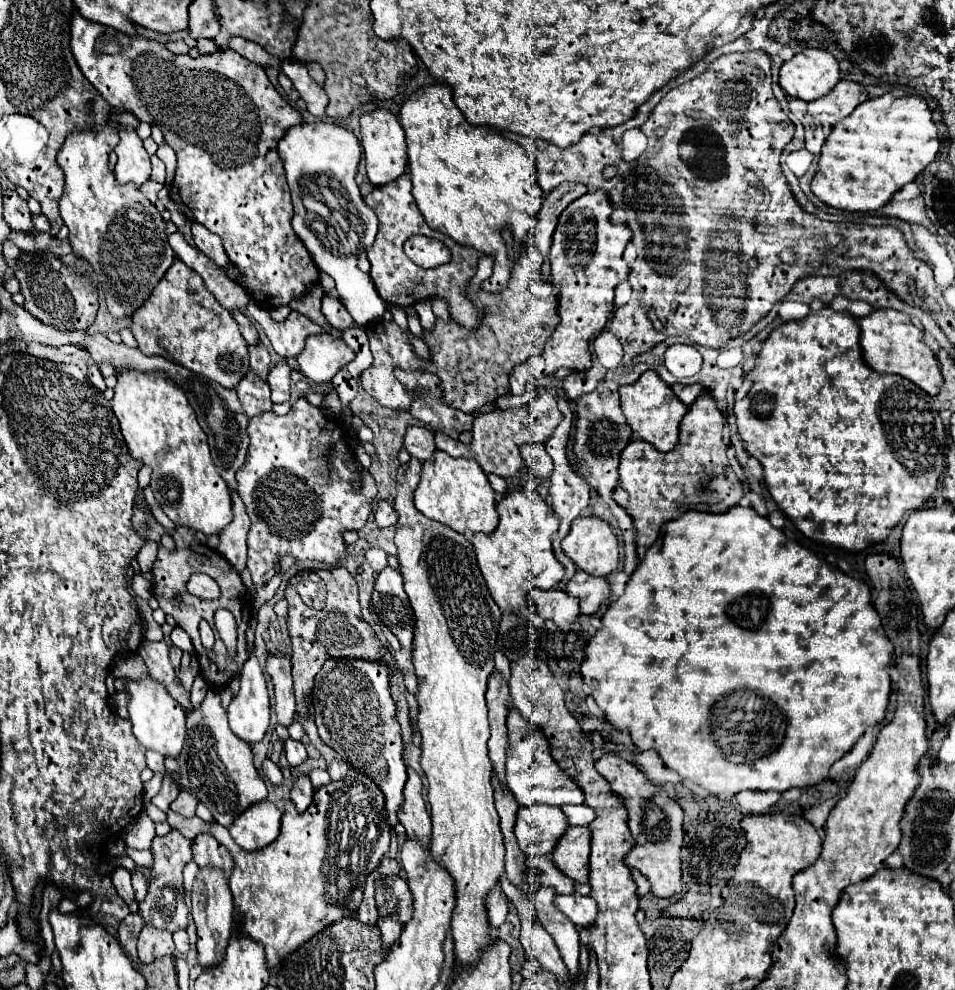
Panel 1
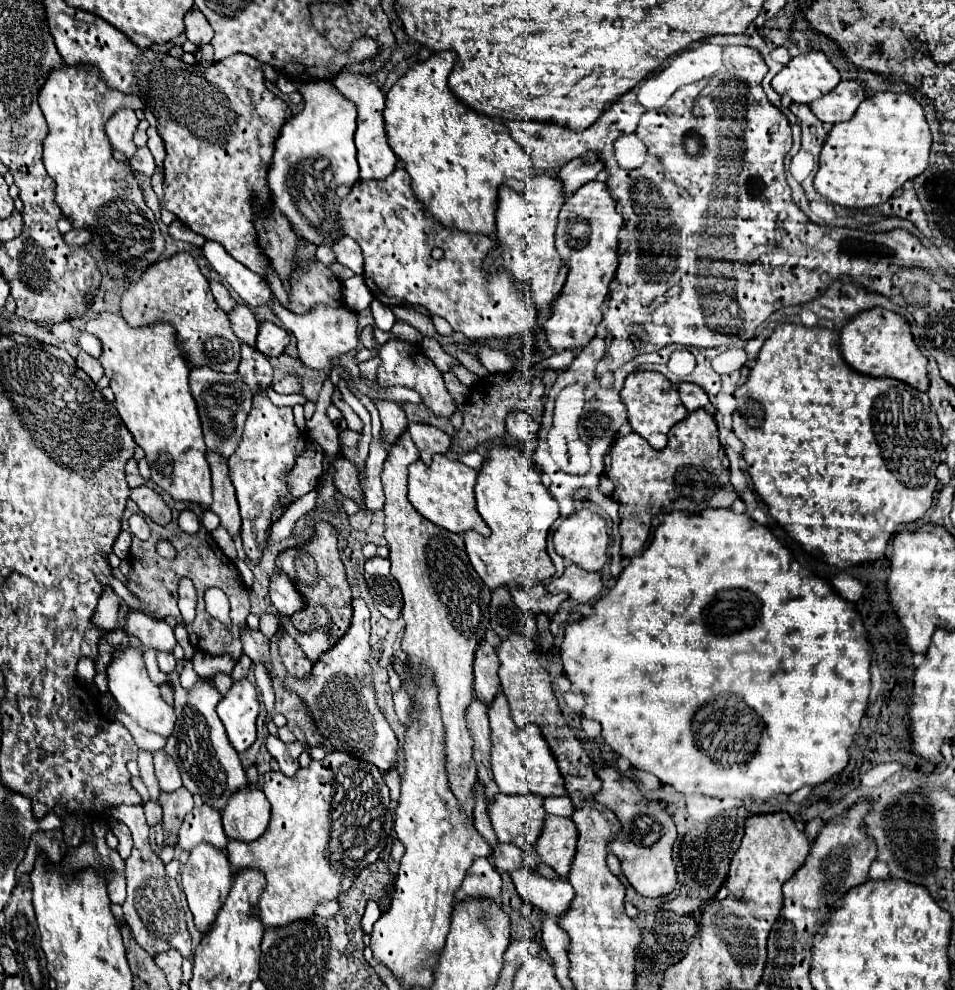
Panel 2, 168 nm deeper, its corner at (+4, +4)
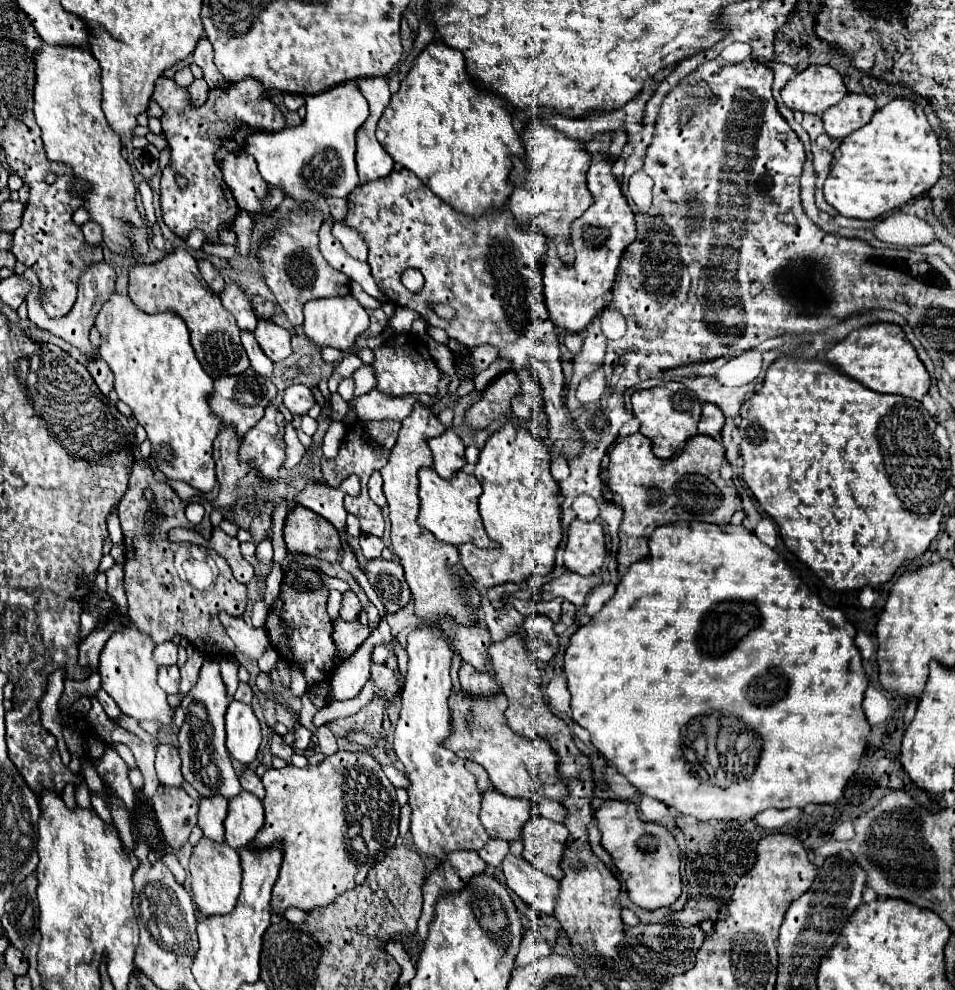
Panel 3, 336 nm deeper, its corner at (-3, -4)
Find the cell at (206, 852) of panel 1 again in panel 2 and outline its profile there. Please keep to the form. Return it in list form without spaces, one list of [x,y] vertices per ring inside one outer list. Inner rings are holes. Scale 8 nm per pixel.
[[[202,804],[200,808],[192,808],[180,830],[178,830],[178,844],[182,850],[192,850],[194,846],[208,842],[220,850],[226,848],[228,836],[224,834],[220,812],[210,804]]]

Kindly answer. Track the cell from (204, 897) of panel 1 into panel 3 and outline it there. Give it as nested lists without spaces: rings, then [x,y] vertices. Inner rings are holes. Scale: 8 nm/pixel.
[[[201,838],[199,844],[193,848],[189,872],[191,872],[193,902],[203,916],[227,914],[235,908],[237,896],[241,892],[241,862],[237,850],[233,850],[227,844],[217,844],[209,842],[207,838]]]

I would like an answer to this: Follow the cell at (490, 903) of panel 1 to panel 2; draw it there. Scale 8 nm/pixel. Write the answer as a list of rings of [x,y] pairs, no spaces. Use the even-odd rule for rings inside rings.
[[[476,858],[472,866],[468,868],[462,886],[456,890],[456,900],[464,898],[490,898],[496,900],[500,896],[502,880],[500,874],[494,870],[494,866],[488,862],[488,858]]]

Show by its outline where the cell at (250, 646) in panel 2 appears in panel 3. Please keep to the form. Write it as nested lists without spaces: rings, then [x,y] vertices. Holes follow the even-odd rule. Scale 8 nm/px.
[[[219,614],[219,618],[221,618],[223,626],[227,628],[227,634],[235,642],[235,646],[247,658],[257,662],[271,648],[271,640],[267,638],[267,630],[265,628],[247,626],[243,618],[233,618],[233,616],[227,616],[227,614]]]

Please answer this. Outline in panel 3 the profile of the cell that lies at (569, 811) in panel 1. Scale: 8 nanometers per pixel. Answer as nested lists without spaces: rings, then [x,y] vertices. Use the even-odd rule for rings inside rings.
[[[537,798],[535,800],[535,814],[539,816],[545,816],[553,822],[563,822],[563,818],[567,818],[567,808],[561,806],[559,802],[555,800],[549,800],[549,798]]]

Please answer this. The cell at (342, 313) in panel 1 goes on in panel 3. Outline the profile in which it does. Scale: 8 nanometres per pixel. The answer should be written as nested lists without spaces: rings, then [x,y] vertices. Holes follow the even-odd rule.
[[[291,212],[285,218],[271,240],[263,242],[259,252],[259,260],[267,278],[269,290],[275,294],[277,304],[287,314],[293,326],[303,324],[303,304],[317,298],[331,298],[331,296],[345,296],[349,292],[349,278],[331,268],[319,252],[319,228],[323,224],[321,214],[317,212]]]

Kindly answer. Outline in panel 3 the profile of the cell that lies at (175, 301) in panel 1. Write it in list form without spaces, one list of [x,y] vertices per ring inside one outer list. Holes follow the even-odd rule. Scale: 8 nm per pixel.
[[[179,248],[155,264],[133,266],[129,270],[129,296],[135,306],[147,314],[173,312],[181,316],[189,328],[191,346],[195,348],[203,370],[211,378],[243,374],[243,370],[249,368],[247,354],[239,340],[241,330],[237,328],[235,318],[221,306],[219,296],[209,290],[197,268],[197,260],[187,250]]]

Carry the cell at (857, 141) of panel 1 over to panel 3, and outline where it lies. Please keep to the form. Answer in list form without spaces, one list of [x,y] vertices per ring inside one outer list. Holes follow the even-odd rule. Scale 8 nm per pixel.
[[[895,98],[885,108],[879,108],[863,130],[857,130],[851,138],[843,138],[839,158],[823,184],[823,192],[825,200],[841,216],[873,220],[927,192],[939,176],[939,142],[923,108],[911,100]]]

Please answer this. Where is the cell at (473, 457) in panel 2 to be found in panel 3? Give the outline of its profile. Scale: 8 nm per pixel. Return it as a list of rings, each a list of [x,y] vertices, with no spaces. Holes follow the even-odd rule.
[[[467,446],[465,448],[465,460],[467,460],[467,464],[465,464],[463,470],[469,472],[469,474],[473,474],[475,466],[477,466],[477,460],[479,460],[479,450],[475,446]]]

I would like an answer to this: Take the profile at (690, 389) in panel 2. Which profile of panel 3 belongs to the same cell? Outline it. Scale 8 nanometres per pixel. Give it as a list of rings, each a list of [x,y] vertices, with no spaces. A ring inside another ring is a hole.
[[[703,402],[703,412],[701,412],[701,420],[699,420],[699,434],[707,434],[707,436],[717,438],[723,424],[725,424],[723,412],[715,404]]]

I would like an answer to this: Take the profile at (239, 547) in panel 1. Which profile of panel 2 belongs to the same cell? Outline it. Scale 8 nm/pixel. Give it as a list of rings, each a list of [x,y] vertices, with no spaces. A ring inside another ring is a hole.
[[[208,452],[208,464],[212,470],[212,506],[210,510],[220,516],[220,526],[228,530],[230,536],[240,534],[240,510],[236,500],[236,490],[230,482],[228,462],[218,452]]]

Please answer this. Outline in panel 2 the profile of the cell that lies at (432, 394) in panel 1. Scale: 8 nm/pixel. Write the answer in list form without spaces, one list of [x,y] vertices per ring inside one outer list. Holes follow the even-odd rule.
[[[388,340],[382,348],[380,348],[380,366],[376,372],[376,382],[382,388],[390,388],[390,386],[408,386],[414,388],[416,392],[420,392],[424,404],[436,414],[436,416],[452,416],[454,414],[454,402],[450,392],[444,386],[444,378],[442,372],[424,356],[422,348],[418,344],[410,344],[404,340]]]

